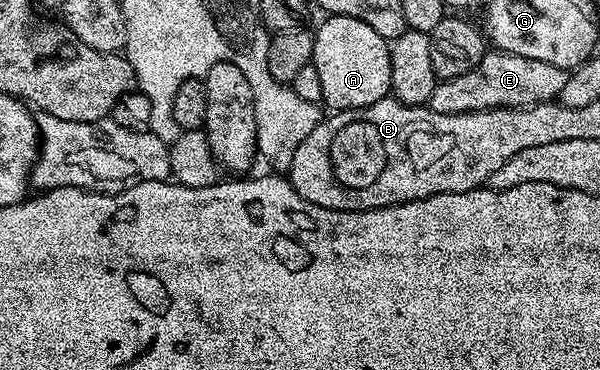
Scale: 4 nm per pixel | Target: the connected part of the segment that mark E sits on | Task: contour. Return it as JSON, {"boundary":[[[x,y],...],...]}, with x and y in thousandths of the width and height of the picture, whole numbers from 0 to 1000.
{"boundary":[[[815,135],[792,189],[778,189],[778,200],[765,200],[765,211],[728,224],[712,289],[725,308],[772,308],[820,292],[872,292],[883,281],[905,281],[933,262],[938,222],[945,222],[947,208],[943,186],[918,168]]]}

